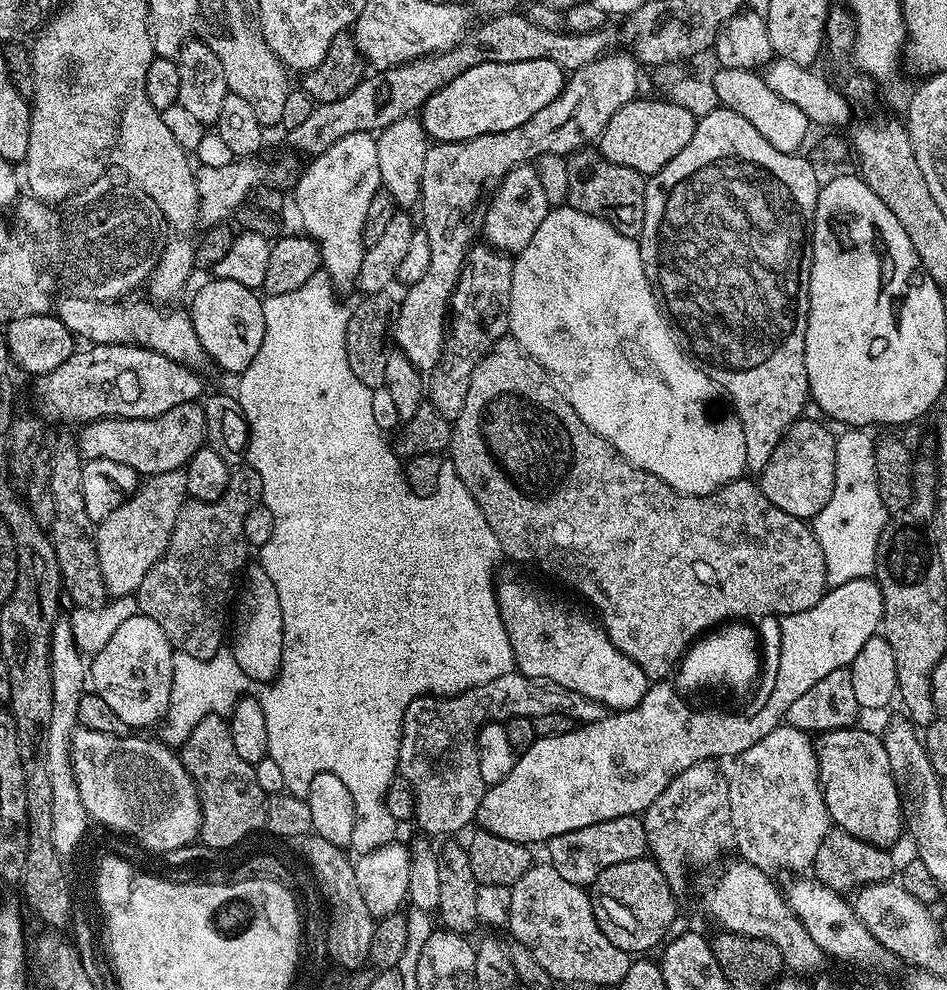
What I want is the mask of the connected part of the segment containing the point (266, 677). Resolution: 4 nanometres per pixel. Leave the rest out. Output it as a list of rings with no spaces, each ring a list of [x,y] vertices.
[[[258,562],[249,563],[245,567],[240,587],[242,590],[237,593],[238,604],[236,606],[236,620],[234,622],[234,634],[230,636],[230,651],[235,660],[236,667],[242,670],[244,676],[249,680],[256,680],[258,684],[266,684],[275,679],[280,671],[282,658],[282,646],[284,645],[284,623],[282,622],[282,606],[278,597],[278,590],[274,582],[266,573],[264,567]]]

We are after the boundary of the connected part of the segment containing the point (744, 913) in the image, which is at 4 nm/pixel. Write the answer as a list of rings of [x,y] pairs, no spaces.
[[[734,858],[709,882],[700,886],[698,896],[703,910],[712,916],[725,931],[746,937],[762,938],[776,944],[784,959],[784,967],[792,974],[816,974],[826,962],[826,955],[806,934],[806,926],[790,910],[787,897],[771,881],[771,875],[745,860]]]

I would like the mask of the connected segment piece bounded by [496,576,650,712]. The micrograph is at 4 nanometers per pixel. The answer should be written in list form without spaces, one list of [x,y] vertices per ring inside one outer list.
[[[516,576],[501,579],[496,585],[496,597],[502,614],[502,622],[506,626],[506,634],[510,638],[510,646],[516,659],[515,671],[530,678],[546,678],[550,682],[558,682],[558,686],[566,686],[566,690],[574,690],[586,698],[599,704],[605,704],[610,710],[625,712],[628,708],[637,708],[650,687],[650,677],[614,642],[595,619],[583,616],[576,608],[555,600],[548,592],[535,588],[528,580],[519,580]]]

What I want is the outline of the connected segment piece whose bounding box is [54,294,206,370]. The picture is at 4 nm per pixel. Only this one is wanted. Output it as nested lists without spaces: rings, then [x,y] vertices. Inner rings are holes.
[[[61,295],[61,300],[57,302],[55,315],[62,323],[69,328],[73,336],[88,340],[92,344],[139,344],[142,348],[149,348],[158,354],[166,354],[166,358],[174,358],[176,362],[182,362],[188,368],[197,370],[203,369],[206,364],[204,347],[198,340],[198,334],[194,334],[191,315],[187,311],[179,312],[176,306],[161,306],[156,302],[147,302],[136,300],[133,304],[124,304],[128,302],[117,302],[114,300],[91,300],[90,298],[78,298],[77,296]]]

